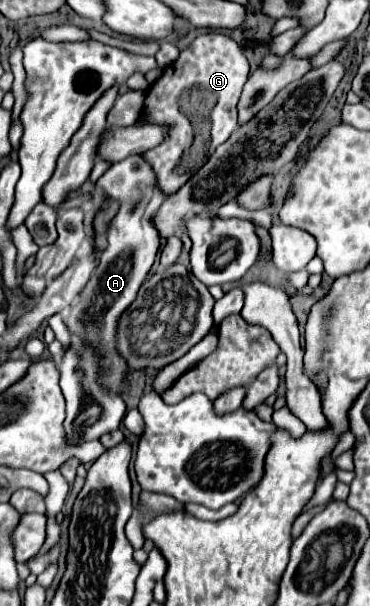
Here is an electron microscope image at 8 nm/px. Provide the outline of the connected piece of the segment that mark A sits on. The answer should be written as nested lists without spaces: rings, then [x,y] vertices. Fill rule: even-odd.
[[[129,156],[113,164],[99,178],[97,188],[101,188],[111,200],[117,200],[121,208],[109,224],[107,248],[101,254],[99,266],[95,268],[87,286],[79,292],[77,302],[71,306],[65,318],[65,324],[71,336],[85,340],[85,344],[93,340],[93,344],[105,352],[105,360],[101,360],[101,364],[105,364],[105,388],[117,396],[123,396],[129,392],[129,382],[127,364],[121,360],[121,356],[117,356],[117,320],[121,318],[121,312],[125,312],[125,308],[129,308],[129,304],[137,298],[147,272],[153,266],[155,254],[159,250],[159,232],[155,230],[151,218],[163,204],[165,194],[157,190],[155,174],[149,164],[141,160],[141,156]]]

